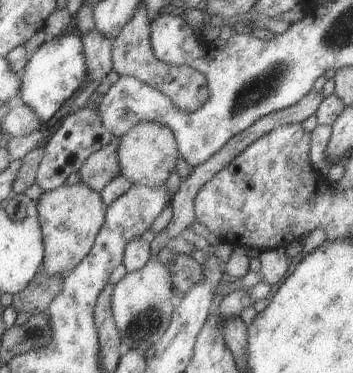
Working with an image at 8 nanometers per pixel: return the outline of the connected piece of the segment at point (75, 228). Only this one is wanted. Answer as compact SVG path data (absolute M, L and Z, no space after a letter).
M81 182L70 186L63 184L53 190L44 191L36 201L36 210L44 246L41 269L47 276L64 275L75 268L93 246L106 211L101 194Z

